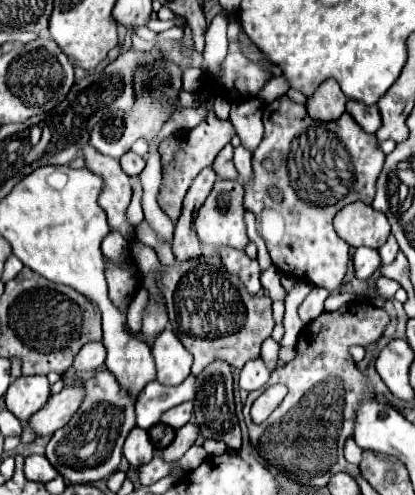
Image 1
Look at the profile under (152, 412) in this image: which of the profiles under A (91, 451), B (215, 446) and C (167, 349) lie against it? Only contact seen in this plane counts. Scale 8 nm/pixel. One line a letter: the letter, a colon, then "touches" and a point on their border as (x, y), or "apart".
A: touches (135, 413)
B: apart
C: touches (171, 385)

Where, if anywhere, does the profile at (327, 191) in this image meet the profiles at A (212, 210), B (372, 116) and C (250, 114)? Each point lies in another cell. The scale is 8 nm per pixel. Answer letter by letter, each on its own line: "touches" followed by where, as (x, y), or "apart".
A: touches (242, 198)
B: touches (358, 124)
C: touches (263, 128)

